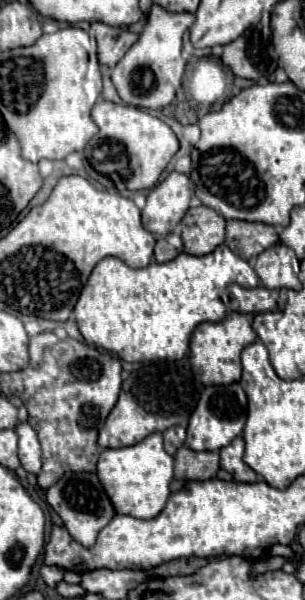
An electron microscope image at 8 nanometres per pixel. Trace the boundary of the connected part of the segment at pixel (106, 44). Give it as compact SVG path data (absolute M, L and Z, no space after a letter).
M91 22L89 34L93 34L97 40L99 62L109 66L109 68L113 68L119 62L119 58L123 58L123 54L139 38L139 34L133 34L133 32L121 30L121 28L113 28L113 26L107 26L103 22Z

